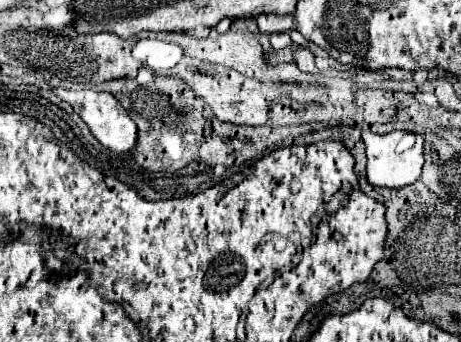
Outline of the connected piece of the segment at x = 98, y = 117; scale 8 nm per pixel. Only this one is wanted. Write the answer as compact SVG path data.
M62 91L60 97L70 103L70 107L82 117L82 121L90 127L92 135L110 151L114 153L124 153L130 151L136 143L136 125L128 117L126 109L118 103L118 99L112 93L100 93L100 91Z

